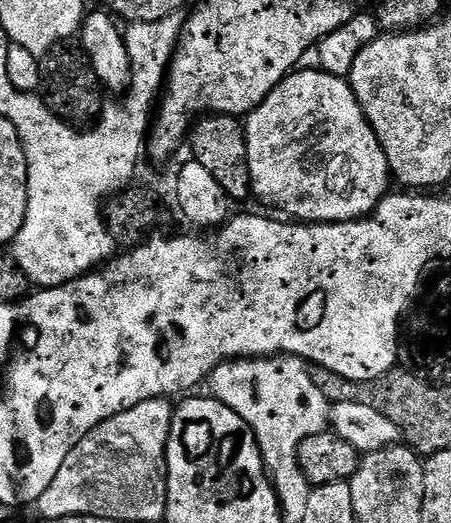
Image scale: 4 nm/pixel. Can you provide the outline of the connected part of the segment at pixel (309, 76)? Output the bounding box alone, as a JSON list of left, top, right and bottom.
[243,69,389,223]

